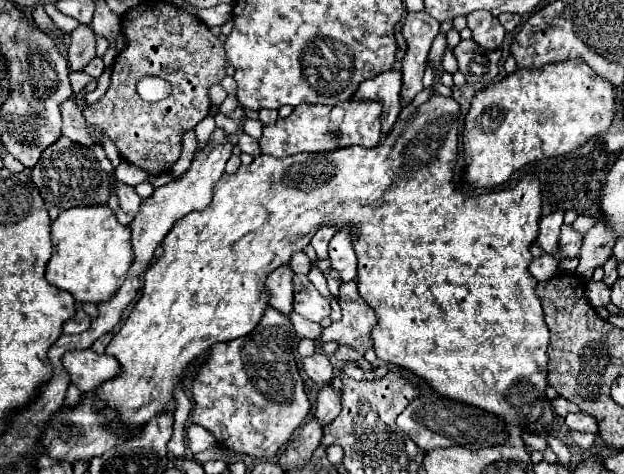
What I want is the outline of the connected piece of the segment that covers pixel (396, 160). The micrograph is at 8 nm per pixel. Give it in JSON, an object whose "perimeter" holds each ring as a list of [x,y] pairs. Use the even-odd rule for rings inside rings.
{"perimeter":[[[433,93],[423,105],[417,107],[417,111],[413,113],[413,117],[407,123],[407,129],[399,129],[399,121],[397,121],[393,125],[393,129],[387,133],[385,141],[373,149],[365,149],[365,147],[349,147],[347,149],[347,147],[343,147],[339,151],[299,153],[299,155],[285,157],[285,159],[259,155],[259,157],[255,157],[255,161],[251,165],[241,165],[241,169],[235,175],[225,173],[219,179],[219,183],[215,183],[215,191],[213,191],[213,199],[211,199],[209,207],[203,213],[195,211],[195,213],[185,215],[181,221],[177,221],[173,225],[173,229],[163,239],[163,243],[161,243],[163,255],[147,269],[141,299],[135,303],[129,319],[125,321],[121,331],[113,337],[109,347],[105,349],[105,353],[119,359],[121,375],[99,385],[95,389],[95,395],[99,395],[103,401],[111,403],[111,407],[119,409],[123,425],[129,429],[145,425],[153,415],[157,415],[161,411],[173,411],[175,409],[173,387],[177,383],[181,383],[181,375],[185,373],[187,365],[195,357],[199,357],[201,353],[209,351],[209,347],[213,343],[233,341],[237,337],[251,333],[267,309],[267,295],[265,295],[265,285],[263,285],[267,275],[273,269],[287,265],[295,251],[303,251],[303,247],[309,245],[311,237],[315,235],[315,231],[319,227],[328,225],[334,226],[337,231],[343,227],[351,227],[355,233],[353,247],[357,258],[359,258],[359,275],[357,275],[359,293],[375,309],[375,313],[379,317],[371,335],[373,335],[373,343],[375,343],[373,349],[381,361],[387,361],[387,363],[393,363],[393,365],[399,365],[399,367],[413,371],[415,375],[425,379],[435,391],[439,391],[443,397],[457,399],[457,401],[487,409],[487,411],[499,415],[507,425],[517,425],[519,429],[533,431],[533,433],[537,433],[537,429],[539,431],[547,429],[555,419],[551,403],[545,397],[545,387],[547,387],[545,367],[549,361],[547,359],[549,331],[547,331],[547,325],[543,323],[543,309],[539,305],[539,297],[535,295],[537,281],[529,275],[529,269],[527,269],[531,259],[533,259],[529,253],[529,247],[535,243],[537,229],[539,229],[537,217],[541,217],[539,179],[535,175],[525,175],[513,189],[499,189],[493,193],[483,193],[483,195],[473,195],[473,197],[463,195],[463,193],[455,193],[453,169],[455,169],[455,163],[459,157],[459,153],[457,153],[459,151],[459,115],[461,115],[459,103],[453,97],[441,97],[441,95]]]}

